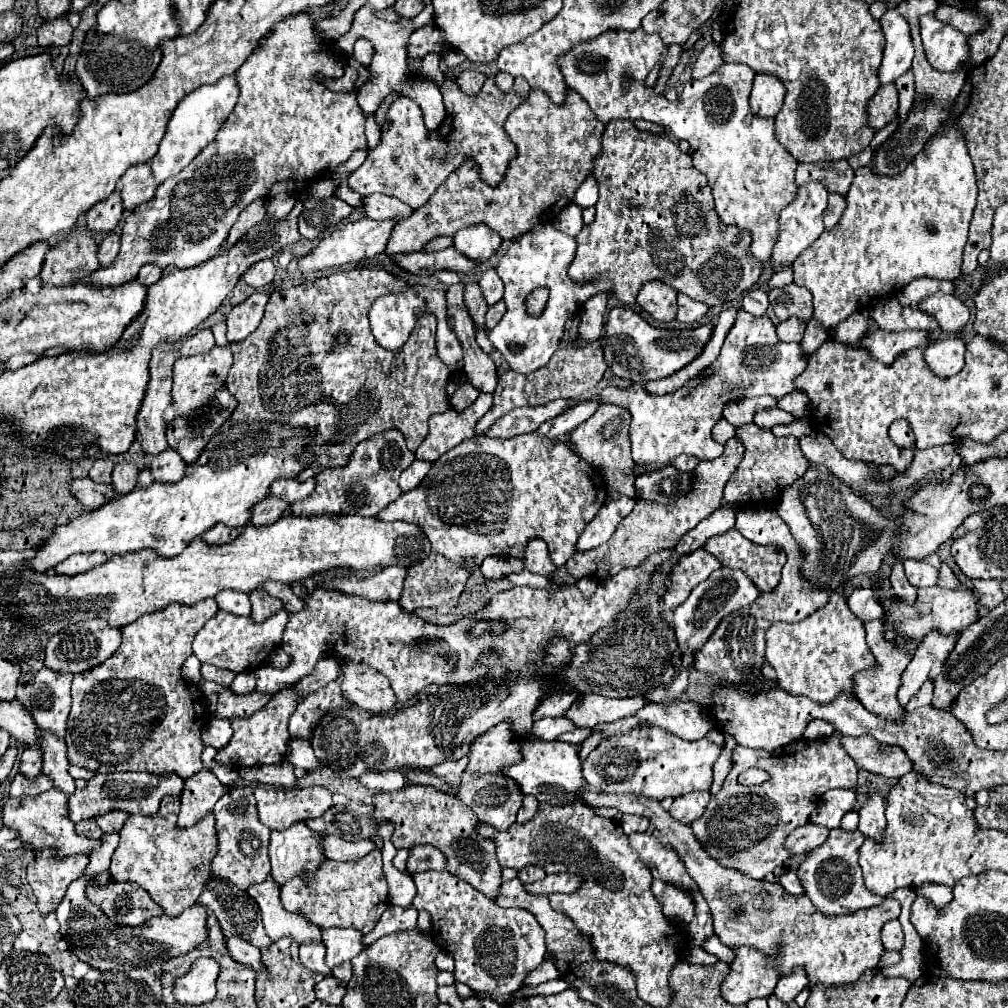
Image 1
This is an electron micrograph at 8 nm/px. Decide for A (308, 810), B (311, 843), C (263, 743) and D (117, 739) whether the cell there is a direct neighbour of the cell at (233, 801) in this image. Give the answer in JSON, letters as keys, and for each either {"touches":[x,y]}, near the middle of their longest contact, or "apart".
{"A":{"touches":[257,812]},"B":{"touches":[268,854]},"C":"apart","D":"apart"}

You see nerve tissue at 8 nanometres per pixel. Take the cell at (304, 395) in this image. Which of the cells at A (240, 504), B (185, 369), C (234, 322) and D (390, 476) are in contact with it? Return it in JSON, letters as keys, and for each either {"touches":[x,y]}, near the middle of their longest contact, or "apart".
{"A":{"touches":[288,428]},"B":{"touches":[231,365]},"C":{"touches":[258,323]},"D":{"touches":[378,433]}}

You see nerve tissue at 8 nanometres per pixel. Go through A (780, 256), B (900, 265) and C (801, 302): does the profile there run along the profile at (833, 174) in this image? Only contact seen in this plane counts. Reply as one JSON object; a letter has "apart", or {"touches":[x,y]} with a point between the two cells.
{"A":{"touches":[816,180]},"B":{"touches":[851,182]},"C":"apart"}

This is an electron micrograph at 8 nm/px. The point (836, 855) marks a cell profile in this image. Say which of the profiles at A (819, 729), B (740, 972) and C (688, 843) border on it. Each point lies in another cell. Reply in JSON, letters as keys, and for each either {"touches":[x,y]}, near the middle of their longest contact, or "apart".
{"A":"apart","B":"apart","C":{"touches":[838,914]}}

